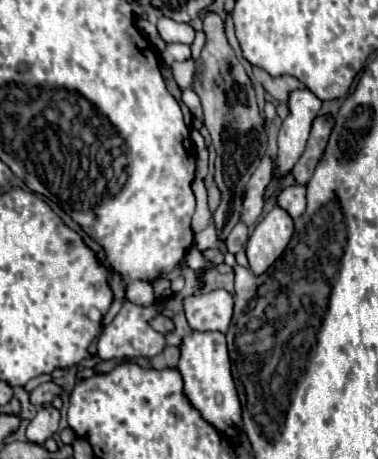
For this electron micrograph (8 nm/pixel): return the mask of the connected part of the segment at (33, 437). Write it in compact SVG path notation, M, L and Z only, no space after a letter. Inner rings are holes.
M47 405L29 421L25 437L31 443L45 443L57 433L57 429L59 429L59 411Z

